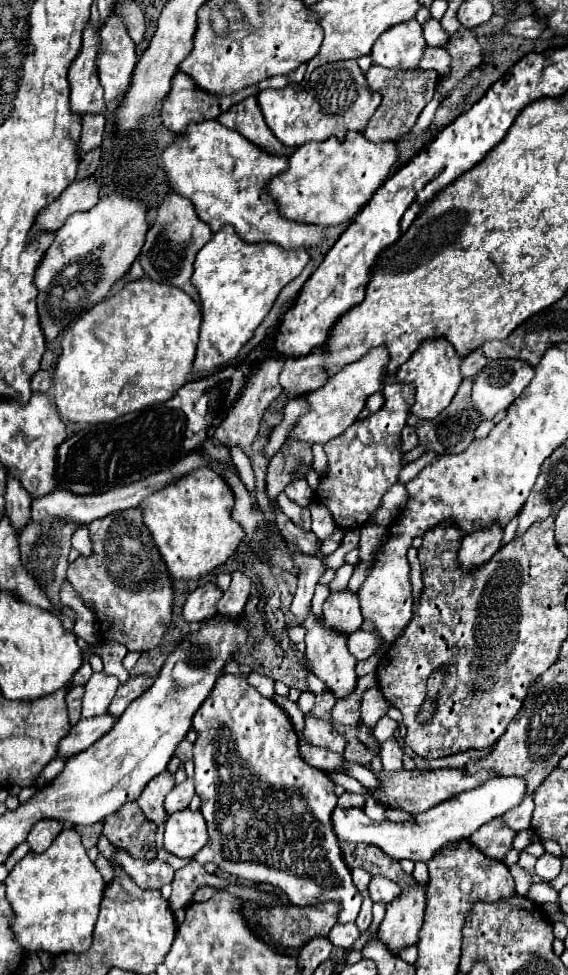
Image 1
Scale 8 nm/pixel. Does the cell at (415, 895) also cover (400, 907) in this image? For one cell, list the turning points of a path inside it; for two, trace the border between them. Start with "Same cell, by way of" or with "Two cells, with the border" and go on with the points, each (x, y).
Same cell, by way of (409, 899)

